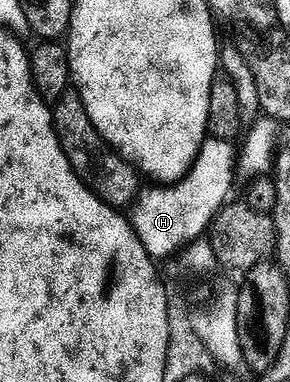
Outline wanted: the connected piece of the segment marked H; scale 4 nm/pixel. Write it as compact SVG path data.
M205 139L192 168L181 180L167 186L145 187L135 198L130 208L132 228L154 258L162 260L178 248L187 249L211 227L217 212L231 197L232 172L234 176L238 164L237 149L232 147L230 140Z

